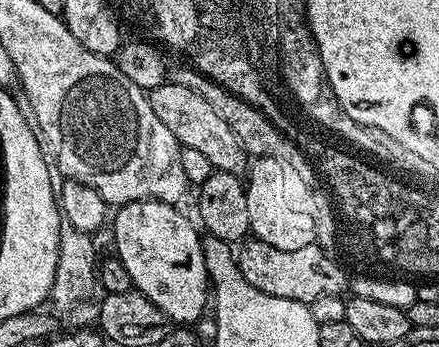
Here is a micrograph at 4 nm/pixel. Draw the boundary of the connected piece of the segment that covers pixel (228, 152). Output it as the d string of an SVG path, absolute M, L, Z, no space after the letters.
M165 80L160 86L147 91L147 95L150 108L154 108L154 116L158 116L158 120L162 120L170 132L174 132L181 147L204 153L213 170L239 175L247 171L250 158L240 147L238 136L230 132L230 124L226 124L226 120L222 120L222 116L218 116L218 112L214 112L214 108L210 108L210 104L206 104L198 92L194 92L194 88Z

